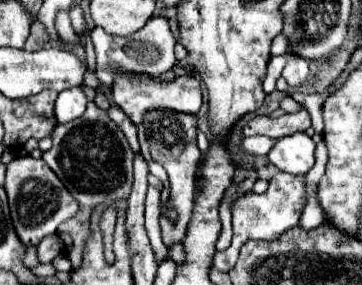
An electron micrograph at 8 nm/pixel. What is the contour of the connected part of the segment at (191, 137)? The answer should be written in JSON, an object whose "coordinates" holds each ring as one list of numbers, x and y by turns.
{"coordinates":[[149,110,143,116,143,126,145,126,151,158,167,170,167,176,171,182,169,198,173,202,173,208,179,214,177,222,171,222,169,218,161,216,163,242,167,246,171,246,185,238,185,230,187,230,191,210,193,210,193,200,195,200,195,174,197,174,199,162,201,162,201,152,197,148,197,116,173,112,173,110]]}

